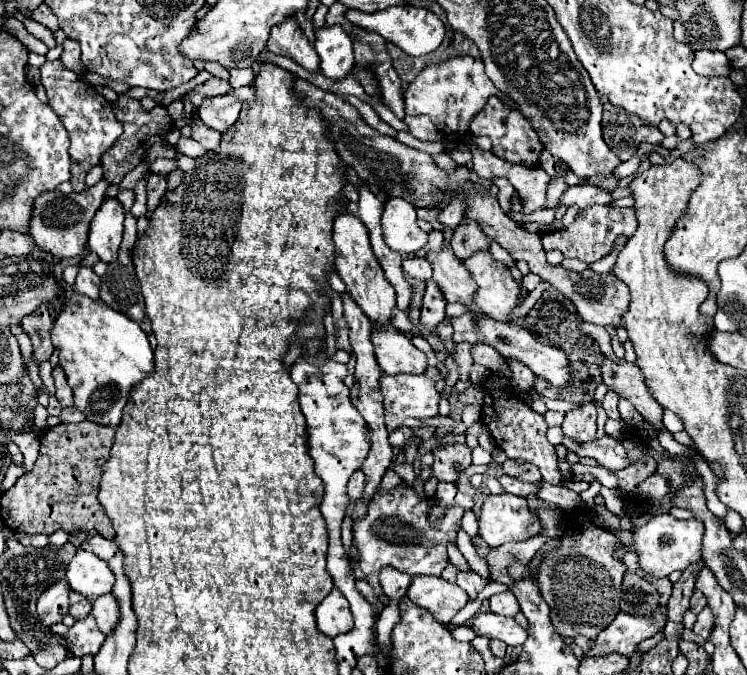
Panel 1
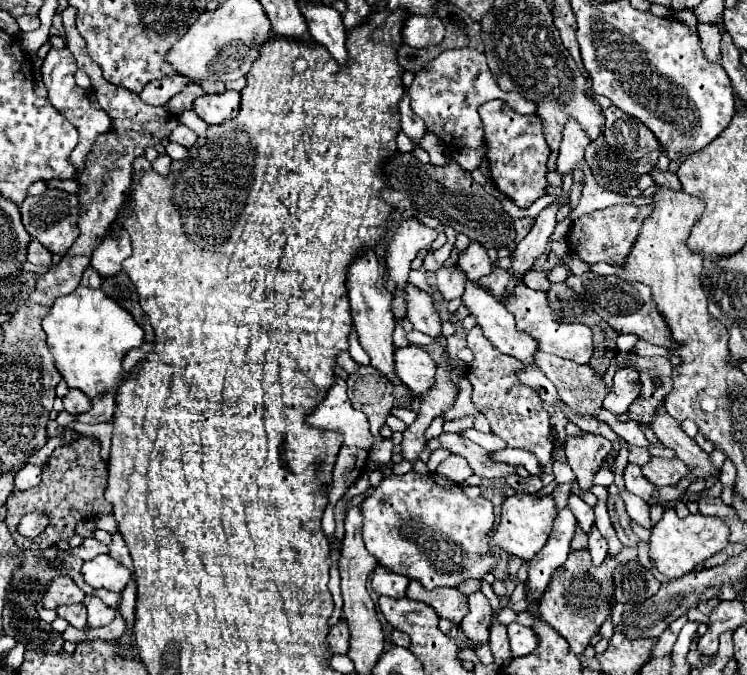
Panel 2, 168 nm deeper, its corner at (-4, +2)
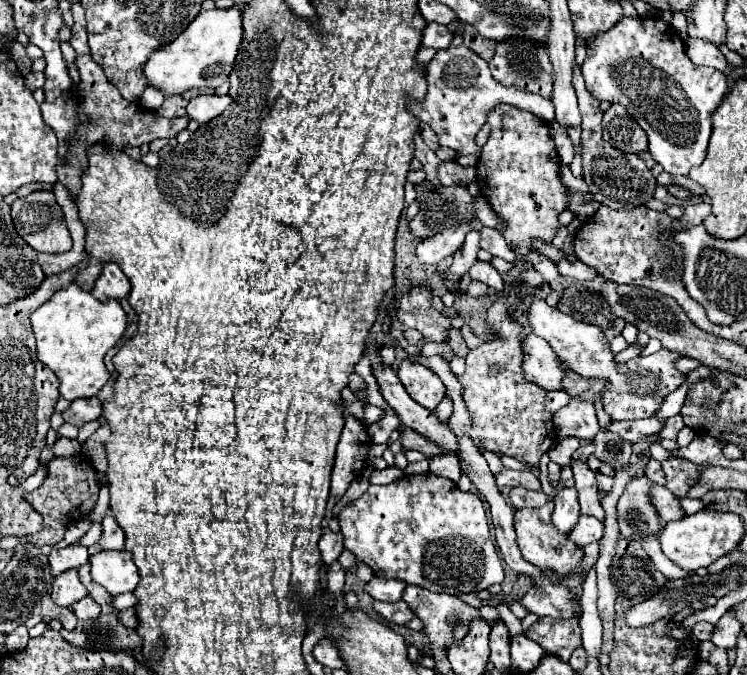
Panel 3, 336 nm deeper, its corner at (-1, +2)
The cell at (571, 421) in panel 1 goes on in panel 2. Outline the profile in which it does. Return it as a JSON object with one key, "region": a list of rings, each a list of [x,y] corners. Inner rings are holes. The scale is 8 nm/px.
{"region":[[[586,433],[584,437],[568,437],[564,451],[568,453],[568,463],[574,469],[582,491],[590,491],[594,485],[594,475],[600,471],[600,465],[610,449],[612,443],[600,435]]]}

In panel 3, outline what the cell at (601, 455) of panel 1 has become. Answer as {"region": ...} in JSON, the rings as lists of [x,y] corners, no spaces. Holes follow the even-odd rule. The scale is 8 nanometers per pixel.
{"region":[[[653,483],[649,495],[651,495],[653,505],[657,507],[657,513],[659,513],[659,517],[661,517],[663,523],[669,523],[669,521],[681,519],[681,517],[685,515],[683,509],[681,509],[681,505],[679,505],[679,501],[675,499],[675,495],[673,495],[667,487]]]}

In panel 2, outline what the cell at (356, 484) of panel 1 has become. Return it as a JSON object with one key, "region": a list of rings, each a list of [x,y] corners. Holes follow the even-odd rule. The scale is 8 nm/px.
{"region":[[[340,619],[328,633],[326,643],[334,655],[346,655],[348,653],[348,635],[350,633],[348,633],[346,625],[348,623],[344,623],[344,619]]]}

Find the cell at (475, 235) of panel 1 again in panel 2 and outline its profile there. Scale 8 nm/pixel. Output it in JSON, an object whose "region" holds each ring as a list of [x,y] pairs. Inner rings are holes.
{"region":[[[470,243],[468,251],[464,251],[464,255],[460,255],[458,265],[468,275],[470,281],[478,281],[480,277],[490,275],[494,269],[486,255],[486,249],[480,247],[480,243]]]}

